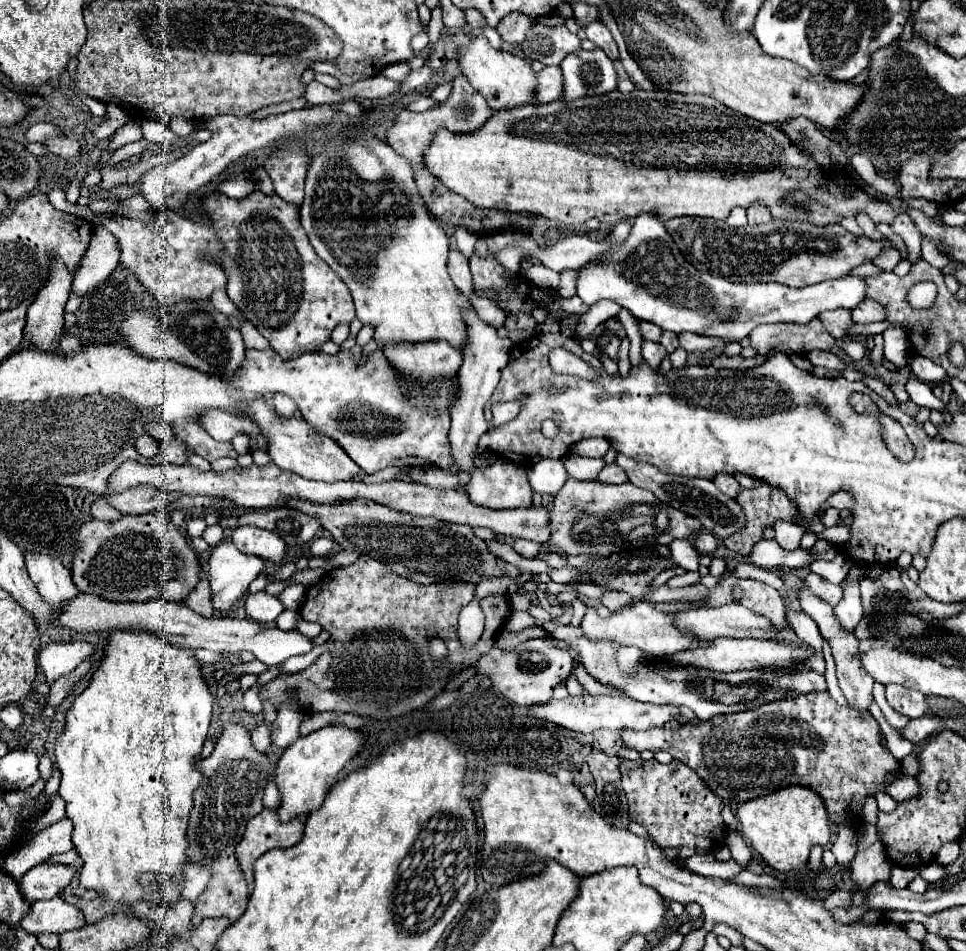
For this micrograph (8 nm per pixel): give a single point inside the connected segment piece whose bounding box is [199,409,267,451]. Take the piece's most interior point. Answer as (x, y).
(223, 426)

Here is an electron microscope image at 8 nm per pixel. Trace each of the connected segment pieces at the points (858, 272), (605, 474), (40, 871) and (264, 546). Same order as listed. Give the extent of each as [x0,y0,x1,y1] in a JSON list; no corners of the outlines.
[[849,263,879,278],[597,463,627,483],[19,863,75,903],[233,525,287,563]]

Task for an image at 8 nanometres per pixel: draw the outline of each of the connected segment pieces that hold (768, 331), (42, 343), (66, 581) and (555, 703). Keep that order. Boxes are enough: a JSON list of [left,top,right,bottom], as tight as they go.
[[749,323,833,355],[23,261,73,351],[25,551,79,607],[527,693,679,733]]

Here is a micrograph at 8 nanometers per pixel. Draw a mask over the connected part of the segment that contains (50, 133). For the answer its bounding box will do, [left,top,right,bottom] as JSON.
[25,123,61,143]

